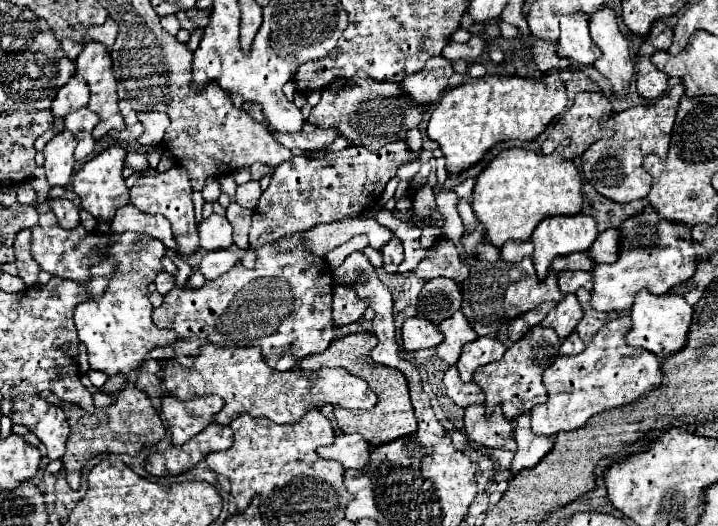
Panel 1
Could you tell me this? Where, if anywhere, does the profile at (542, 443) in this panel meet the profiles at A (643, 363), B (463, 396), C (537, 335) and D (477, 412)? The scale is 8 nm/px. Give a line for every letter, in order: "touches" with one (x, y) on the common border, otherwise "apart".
A: touches (532, 429)
B: apart
C: touches (520, 414)
D: touches (514, 438)

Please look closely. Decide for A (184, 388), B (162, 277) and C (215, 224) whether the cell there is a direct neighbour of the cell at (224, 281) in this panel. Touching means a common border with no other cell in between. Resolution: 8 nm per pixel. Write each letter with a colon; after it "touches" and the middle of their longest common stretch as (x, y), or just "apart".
A: touches (229, 346)
B: touches (169, 290)
C: apart

